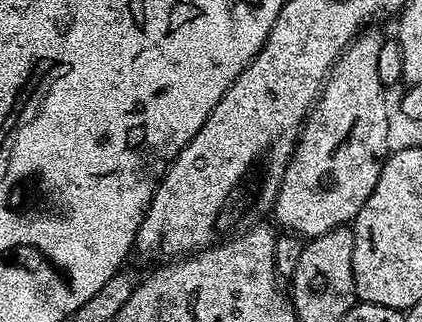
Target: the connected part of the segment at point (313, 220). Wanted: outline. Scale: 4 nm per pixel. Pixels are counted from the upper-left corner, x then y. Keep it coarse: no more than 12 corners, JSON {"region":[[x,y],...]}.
{"region":[[384,36],[335,61],[272,212],[303,238],[351,223],[388,154]]}

